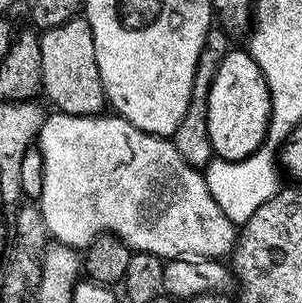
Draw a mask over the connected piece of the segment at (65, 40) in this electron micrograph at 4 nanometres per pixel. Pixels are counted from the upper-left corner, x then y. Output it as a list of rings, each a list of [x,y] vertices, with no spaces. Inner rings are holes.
[[[78,17],[58,27],[40,32],[43,53],[44,98],[54,103],[58,112],[66,115],[100,115],[106,110],[107,100],[103,81],[99,77],[99,65],[95,61],[95,37],[88,19]]]

